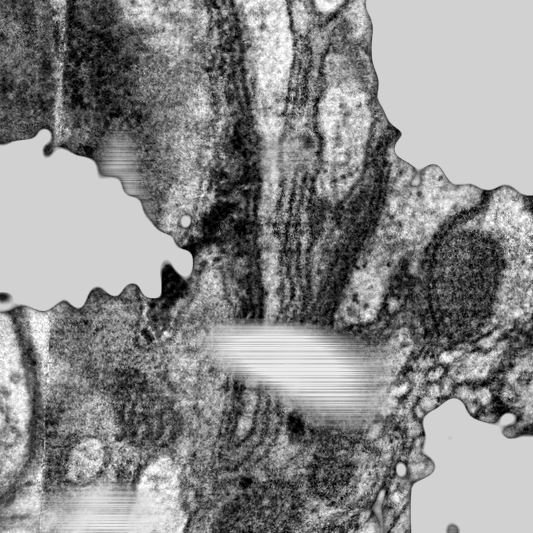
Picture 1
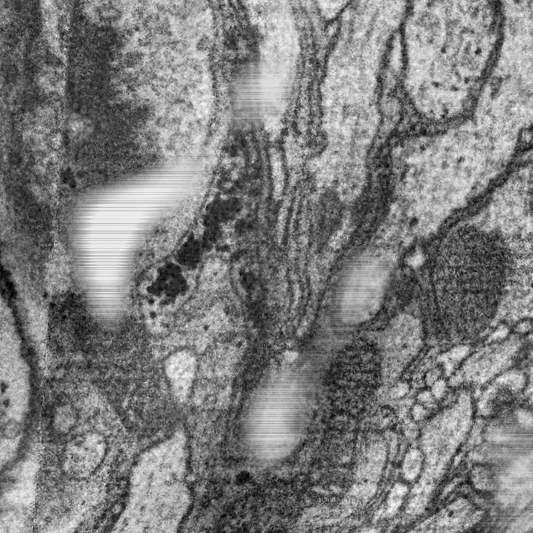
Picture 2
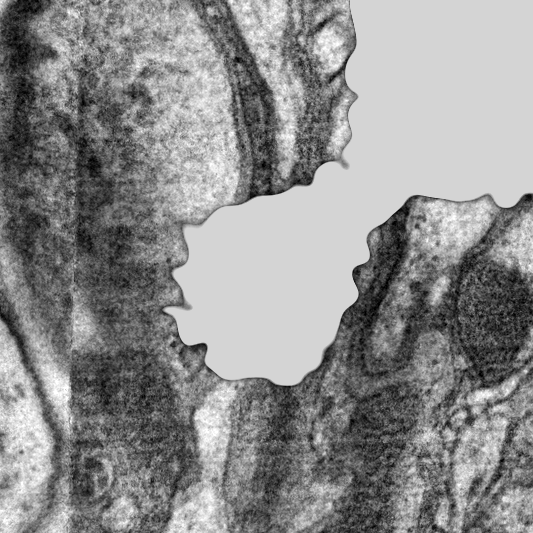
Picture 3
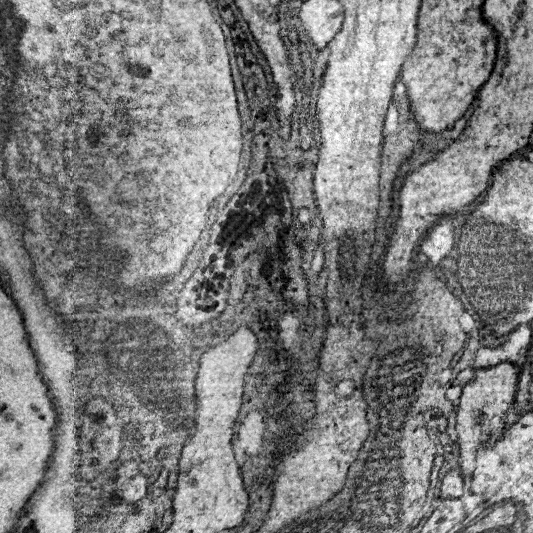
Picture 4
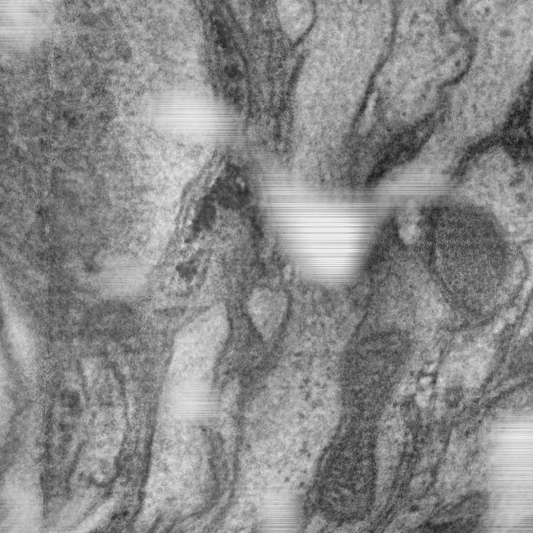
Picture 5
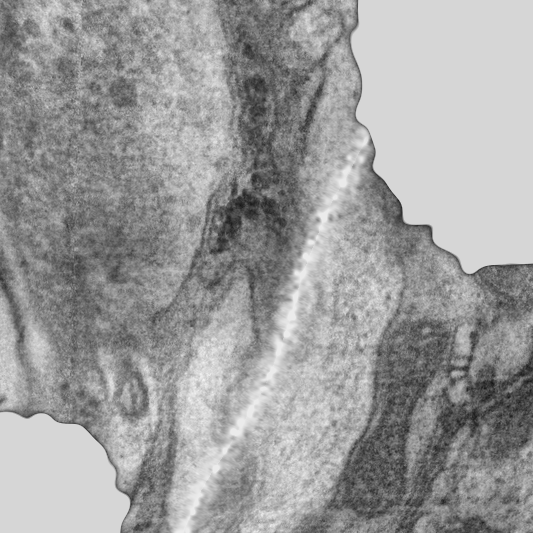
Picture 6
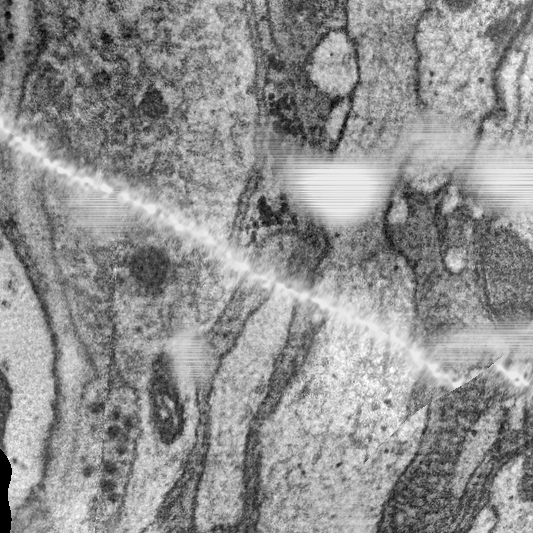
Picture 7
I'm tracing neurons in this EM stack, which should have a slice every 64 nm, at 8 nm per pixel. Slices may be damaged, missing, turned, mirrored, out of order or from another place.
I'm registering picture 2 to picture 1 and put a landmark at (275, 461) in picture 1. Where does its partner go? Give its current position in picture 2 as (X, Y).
(271, 460)

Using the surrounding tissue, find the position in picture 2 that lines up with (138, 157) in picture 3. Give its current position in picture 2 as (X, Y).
(126, 97)

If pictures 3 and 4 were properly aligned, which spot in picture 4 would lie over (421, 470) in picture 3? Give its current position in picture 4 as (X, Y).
(426, 433)

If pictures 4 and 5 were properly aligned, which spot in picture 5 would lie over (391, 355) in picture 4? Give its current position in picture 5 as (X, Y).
(364, 344)

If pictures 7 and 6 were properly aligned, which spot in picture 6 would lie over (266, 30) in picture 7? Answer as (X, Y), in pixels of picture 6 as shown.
(230, 12)

